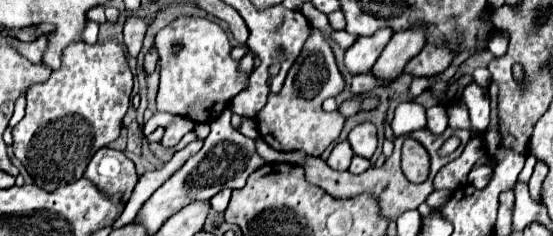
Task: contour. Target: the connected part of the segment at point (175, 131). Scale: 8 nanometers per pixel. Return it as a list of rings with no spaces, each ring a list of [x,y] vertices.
[[[176,117],[172,119],[172,123],[164,129],[164,137],[162,137],[162,145],[164,147],[174,147],[188,131],[194,129],[194,123],[184,119],[184,117]]]

